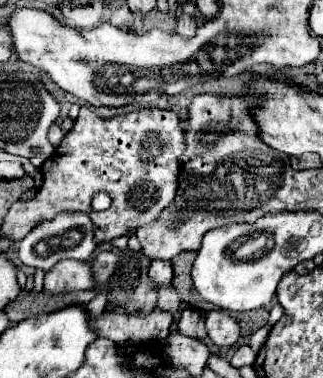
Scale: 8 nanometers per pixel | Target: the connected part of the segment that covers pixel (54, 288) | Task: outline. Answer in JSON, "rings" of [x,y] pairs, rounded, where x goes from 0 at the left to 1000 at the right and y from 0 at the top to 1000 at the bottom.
{"rings":[[[195,688],[176,693],[146,725],[139,725],[139,778],[189,778],[189,772],[226,772],[226,767],[282,767],[288,725],[276,693],[232,693],[232,688]]]}

